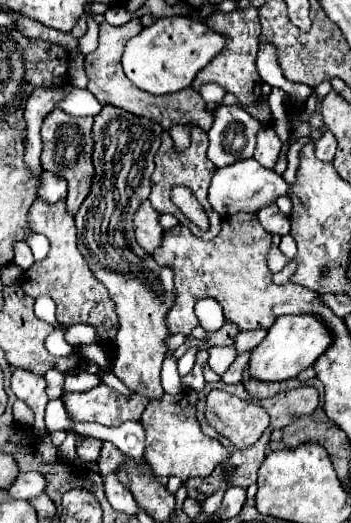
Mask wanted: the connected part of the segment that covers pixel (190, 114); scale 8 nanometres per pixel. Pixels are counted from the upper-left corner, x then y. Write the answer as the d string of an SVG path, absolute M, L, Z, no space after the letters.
M133 16L127 24L123 26L111 26L107 22L103 22L99 26L99 46L95 52L91 52L89 56L85 56L85 70L87 70L87 78L89 78L89 84L87 84L87 90L95 94L95 98L105 106L105 104L111 104L111 106L117 106L125 112L131 112L135 116L143 116L143 118L151 118L155 122L159 122L163 128L171 128L173 124L199 124L203 130L211 128L211 120L213 120L213 114L209 114L205 110L205 100L201 98L201 94L197 90L183 90L183 92L177 92L177 94L171 94L171 96L153 96L153 94L147 94L139 88L135 88L131 84L131 80L123 74L123 68L121 68L121 54L123 54L123 48L127 44L127 40L135 34L139 34L143 30L143 24L137 16Z

